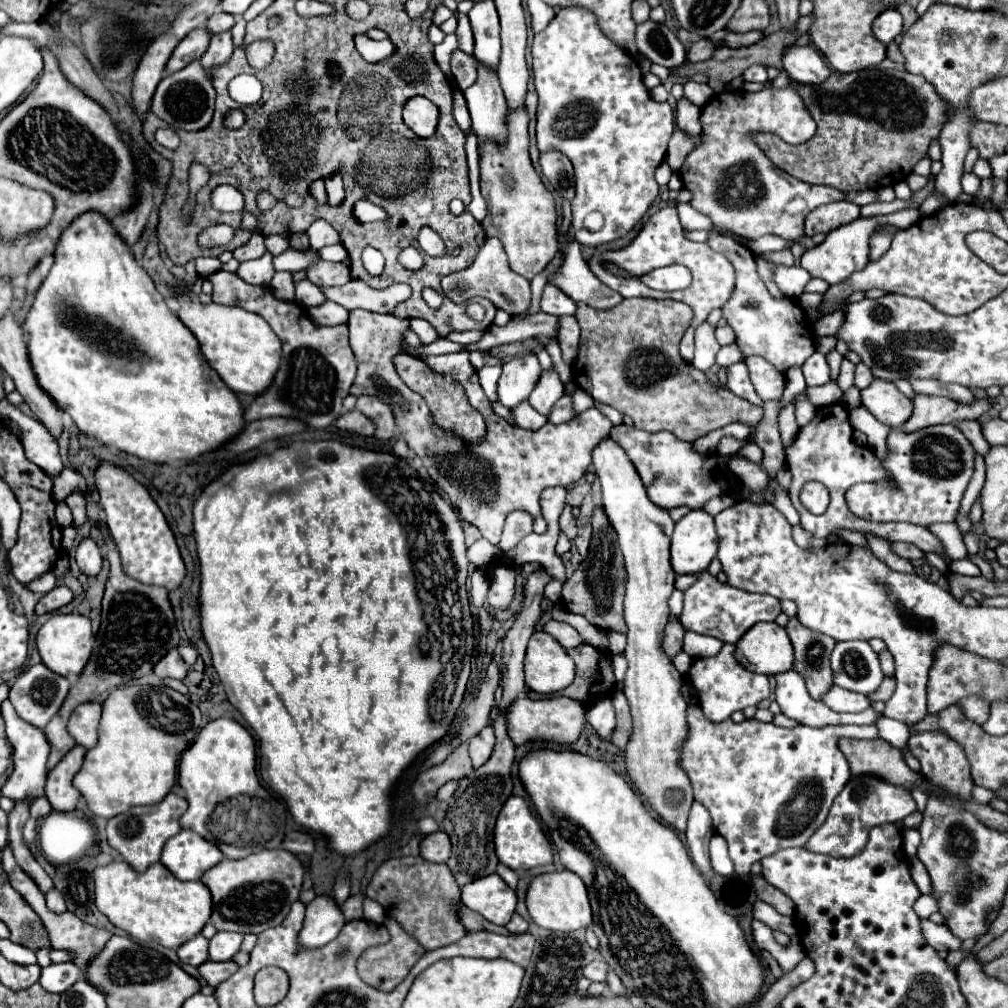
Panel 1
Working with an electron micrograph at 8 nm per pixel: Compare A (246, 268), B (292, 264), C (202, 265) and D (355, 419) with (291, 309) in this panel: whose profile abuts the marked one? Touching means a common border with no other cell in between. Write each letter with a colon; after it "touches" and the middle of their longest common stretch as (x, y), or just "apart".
A: touches (250, 283)
B: apart
C: touches (214, 272)
D: touches (337, 417)

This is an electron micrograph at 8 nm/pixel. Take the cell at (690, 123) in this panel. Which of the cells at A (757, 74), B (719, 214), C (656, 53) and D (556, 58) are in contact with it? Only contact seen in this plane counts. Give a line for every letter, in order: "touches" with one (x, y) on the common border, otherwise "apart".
A: apart
B: touches (700, 120)
C: apart
D: touches (674, 118)

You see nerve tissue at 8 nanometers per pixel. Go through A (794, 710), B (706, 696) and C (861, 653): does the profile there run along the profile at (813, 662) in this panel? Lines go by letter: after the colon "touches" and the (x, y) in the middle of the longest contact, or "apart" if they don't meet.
A: touches (806, 686)
B: apart
C: touches (830, 664)

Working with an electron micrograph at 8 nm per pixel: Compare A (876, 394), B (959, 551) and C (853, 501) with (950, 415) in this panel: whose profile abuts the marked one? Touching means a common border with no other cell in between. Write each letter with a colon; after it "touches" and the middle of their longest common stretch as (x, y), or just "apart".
A: touches (911, 415)
B: apart
C: touches (924, 428)

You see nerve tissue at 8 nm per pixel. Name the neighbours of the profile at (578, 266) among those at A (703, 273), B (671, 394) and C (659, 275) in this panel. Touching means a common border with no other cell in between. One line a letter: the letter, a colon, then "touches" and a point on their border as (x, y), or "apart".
A: touches (602, 281)
B: touches (599, 309)
C: apart

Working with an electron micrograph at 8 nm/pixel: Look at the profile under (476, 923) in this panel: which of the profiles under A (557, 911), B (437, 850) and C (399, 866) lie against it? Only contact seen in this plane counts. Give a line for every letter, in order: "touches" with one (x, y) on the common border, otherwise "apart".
A: apart
B: apart
C: touches (460, 918)

